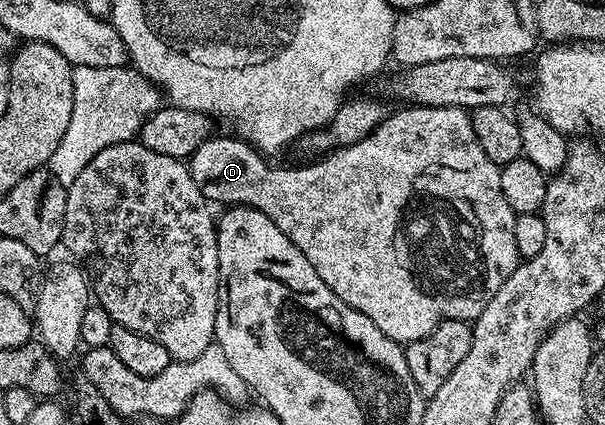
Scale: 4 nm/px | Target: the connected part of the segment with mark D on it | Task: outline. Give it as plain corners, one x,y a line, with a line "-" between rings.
411,106
398,108
395,114
387,113
380,125
364,140
360,140
351,146
339,146
319,157
317,160
310,160
307,166
294,166
289,170
286,166
269,166
267,159
259,151
255,150
251,143
237,137
217,138
211,136
207,138
196,152
188,159
190,175
192,180
196,180
196,188
206,197
207,203
223,202
223,207
247,206
256,208
256,212
264,212
304,256
308,256
308,264
316,268
316,273
320,275
320,280
348,304
348,308
356,308
356,312
364,312
384,336
388,336
394,342
405,344
415,342
424,336
428,336
439,326
441,322
448,320
460,320
470,322
488,308
488,300
500,292
500,284
518,266
520,261
518,249
516,248
516,220
515,212
508,208
508,200
504,200
504,192
500,192
500,168
488,156
484,156
484,148
480,148
480,140
476,140
476,128
472,128
470,119
471,111
463,110
460,106
449,106
440,108
439,106

